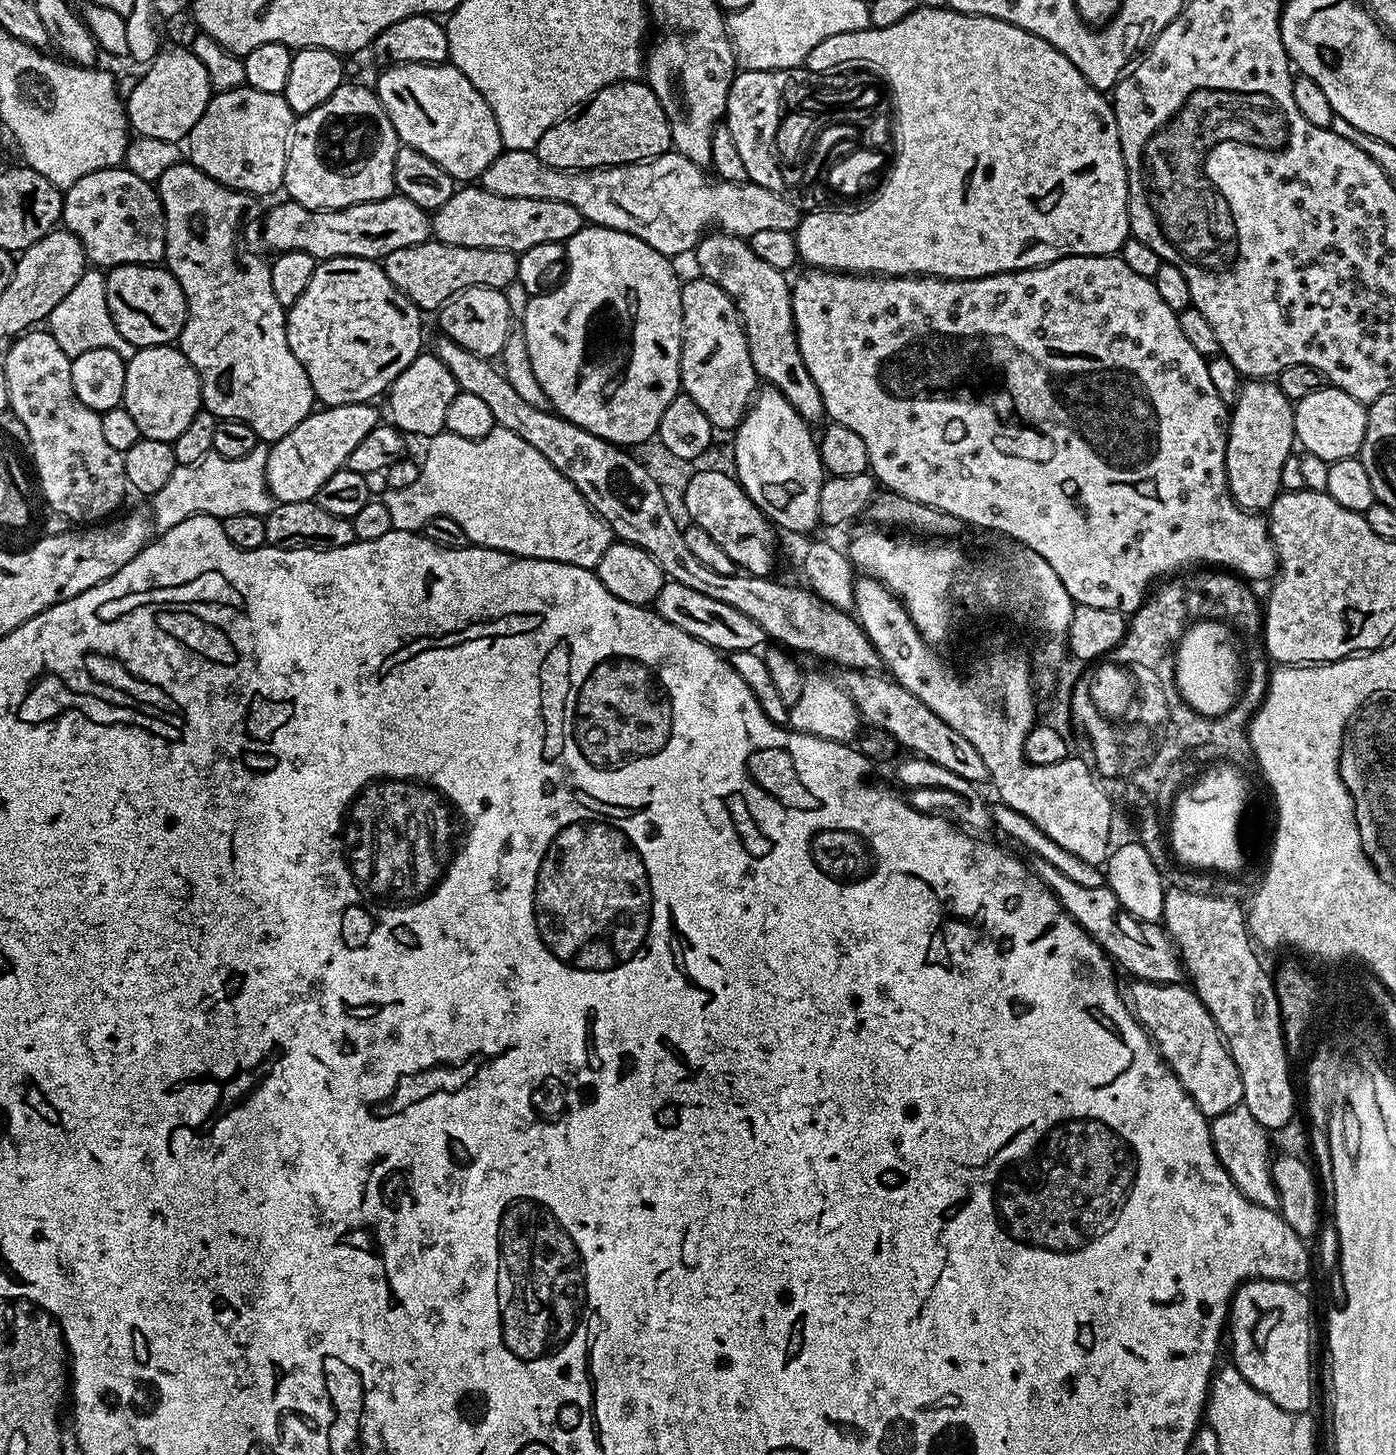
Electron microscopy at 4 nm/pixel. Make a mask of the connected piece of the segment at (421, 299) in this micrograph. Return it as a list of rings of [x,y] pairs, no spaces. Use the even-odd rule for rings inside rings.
[[[430,238],[425,244],[394,250],[394,254],[384,257],[382,267],[390,282],[394,282],[394,286],[398,286],[398,290],[402,290],[402,294],[406,294],[417,308],[439,310],[447,300],[468,288],[504,290],[508,285],[517,283],[518,256],[501,248],[450,246]]]

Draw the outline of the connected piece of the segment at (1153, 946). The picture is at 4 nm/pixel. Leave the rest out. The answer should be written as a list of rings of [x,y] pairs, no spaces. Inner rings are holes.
[[[1037,859],[1035,861],[1034,871],[1041,884],[1056,895],[1062,907],[1092,935],[1093,940],[1098,941],[1109,957],[1119,967],[1121,964],[1129,972],[1129,977],[1149,980],[1155,984],[1179,984],[1185,979],[1186,973],[1180,953],[1176,945],[1172,943],[1167,931],[1160,926],[1148,926],[1144,928],[1144,940],[1140,936],[1131,936],[1116,921],[1117,900],[1109,887],[1090,889],[1078,886],[1073,879],[1066,878],[1061,870],[1056,870],[1050,862],[1044,860]]]

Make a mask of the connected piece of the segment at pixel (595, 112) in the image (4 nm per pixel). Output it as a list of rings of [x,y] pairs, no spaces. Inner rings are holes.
[[[624,80],[621,84],[598,90],[575,115],[550,126],[550,130],[538,138],[534,151],[546,166],[587,170],[618,164],[643,164],[671,148],[670,122],[654,90],[640,80]]]

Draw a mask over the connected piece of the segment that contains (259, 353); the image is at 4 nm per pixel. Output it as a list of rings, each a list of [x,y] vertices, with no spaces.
[[[181,162],[170,166],[170,170],[166,170],[166,174],[162,174],[162,178],[158,181],[158,193],[161,206],[164,208],[164,260],[168,271],[176,279],[178,286],[182,286],[182,294],[188,300],[188,313],[186,314],[186,322],[182,326],[178,347],[180,353],[194,366],[194,370],[200,379],[200,399],[203,411],[215,414],[217,421],[237,420],[246,426],[250,426],[250,430],[254,430],[257,441],[275,442],[281,440],[286,434],[290,434],[290,430],[294,430],[294,426],[298,426],[298,422],[305,420],[314,411],[314,397],[310,386],[310,378],[306,378],[306,370],[302,370],[302,362],[298,362],[298,358],[294,358],[294,350],[290,350],[290,342],[286,334],[286,310],[278,302],[278,298],[274,295],[274,290],[270,286],[269,261],[267,259],[263,260],[258,253],[244,248],[243,242],[240,241],[240,223],[247,216],[255,214],[256,204],[258,204],[257,197],[250,196],[246,192],[236,192],[232,188],[227,188],[214,178],[210,178],[202,170],[198,170],[191,162]]]

